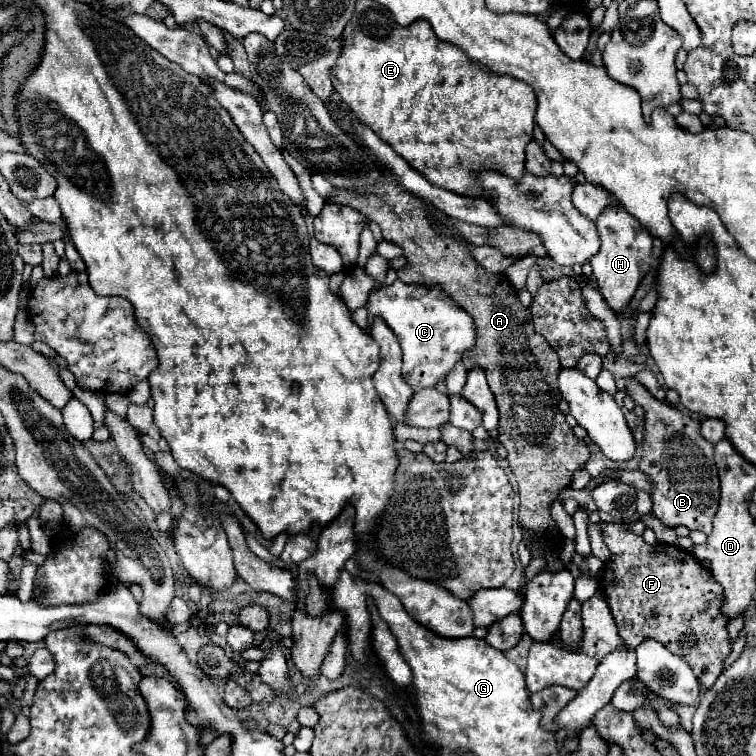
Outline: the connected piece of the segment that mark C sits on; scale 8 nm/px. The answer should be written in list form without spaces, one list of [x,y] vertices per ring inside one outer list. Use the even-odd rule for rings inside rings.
[[[396,279],[392,285],[370,293],[368,311],[370,321],[374,315],[382,315],[386,325],[398,337],[404,351],[402,377],[414,393],[434,389],[440,381],[444,381],[452,367],[462,359],[464,351],[470,351],[476,341],[474,319],[438,287],[408,285]]]

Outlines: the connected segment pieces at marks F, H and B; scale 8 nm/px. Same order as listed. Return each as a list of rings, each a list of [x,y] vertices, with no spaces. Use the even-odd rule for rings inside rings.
[[[616,523],[604,525],[602,535],[610,549],[610,559],[602,571],[600,591],[606,597],[620,637],[632,649],[648,637],[660,641],[670,653],[682,657],[692,667],[706,689],[714,685],[722,671],[722,661],[732,647],[726,621],[718,613],[722,587],[714,581],[710,569],[704,569],[694,555],[676,545],[648,545],[640,535]]]
[[[614,199],[610,205],[606,205],[606,209],[602,209],[602,213],[596,219],[596,227],[602,239],[602,247],[600,251],[590,259],[590,265],[594,269],[592,279],[598,285],[598,291],[602,293],[602,297],[606,299],[606,303],[610,305],[610,309],[614,313],[624,311],[626,303],[632,299],[640,279],[648,273],[650,263],[652,263],[652,235],[648,233],[646,227],[642,227],[642,223],[636,221],[636,217],[632,217],[618,199]]]
[[[628,381],[626,393],[646,411],[638,469],[648,475],[654,485],[652,515],[668,527],[684,525],[692,531],[704,531],[710,535],[720,501],[720,479],[714,463],[714,445],[700,435],[700,421],[682,415],[680,409],[652,397],[650,391],[638,381]]]

